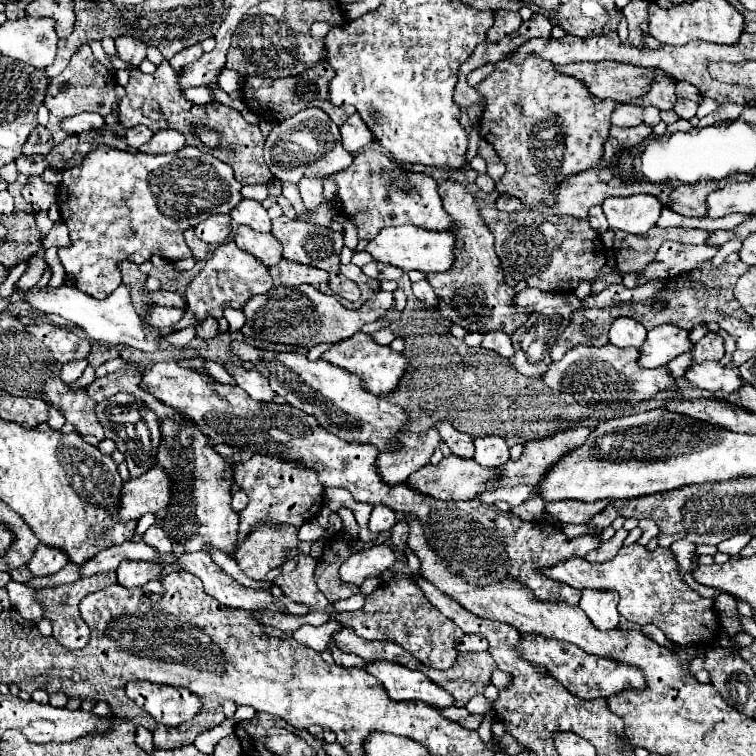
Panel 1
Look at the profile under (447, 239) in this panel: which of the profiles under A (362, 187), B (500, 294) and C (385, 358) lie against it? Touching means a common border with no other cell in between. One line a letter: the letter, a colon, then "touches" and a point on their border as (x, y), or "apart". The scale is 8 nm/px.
A: touches (408, 224)
B: touches (453, 255)
C: apart

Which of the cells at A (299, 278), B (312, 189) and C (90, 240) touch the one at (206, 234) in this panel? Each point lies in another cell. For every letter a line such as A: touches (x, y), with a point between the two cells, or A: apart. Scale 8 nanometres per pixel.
A: apart
B: apart
C: touches (209, 216)

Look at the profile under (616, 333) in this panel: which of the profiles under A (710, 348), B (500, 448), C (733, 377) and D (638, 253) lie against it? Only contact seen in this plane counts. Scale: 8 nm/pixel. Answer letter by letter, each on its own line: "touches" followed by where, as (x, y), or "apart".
A: apart
B: apart
C: apart
D: apart

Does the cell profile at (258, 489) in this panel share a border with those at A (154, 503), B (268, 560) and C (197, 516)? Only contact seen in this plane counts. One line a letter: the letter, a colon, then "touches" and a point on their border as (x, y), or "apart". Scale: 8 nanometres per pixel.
A: apart
B: touches (261, 526)
C: touches (237, 533)

